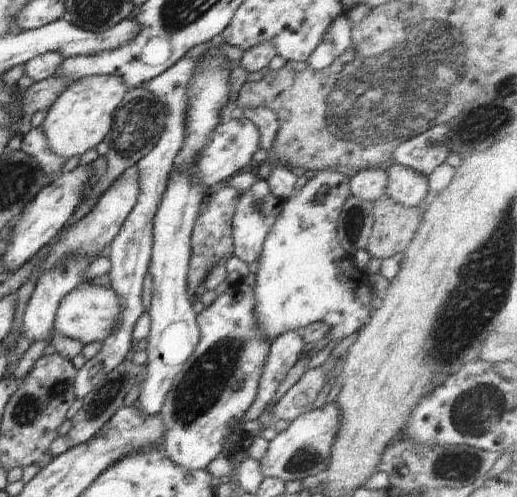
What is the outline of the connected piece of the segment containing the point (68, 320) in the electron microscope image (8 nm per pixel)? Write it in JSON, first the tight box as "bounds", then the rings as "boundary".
{"bounds":[54,281,121,346],"boundary":[[[84,281],[64,296],[59,303],[54,322],[56,332],[77,339],[85,346],[92,341],[104,341],[119,323],[121,307],[114,290]]]}

